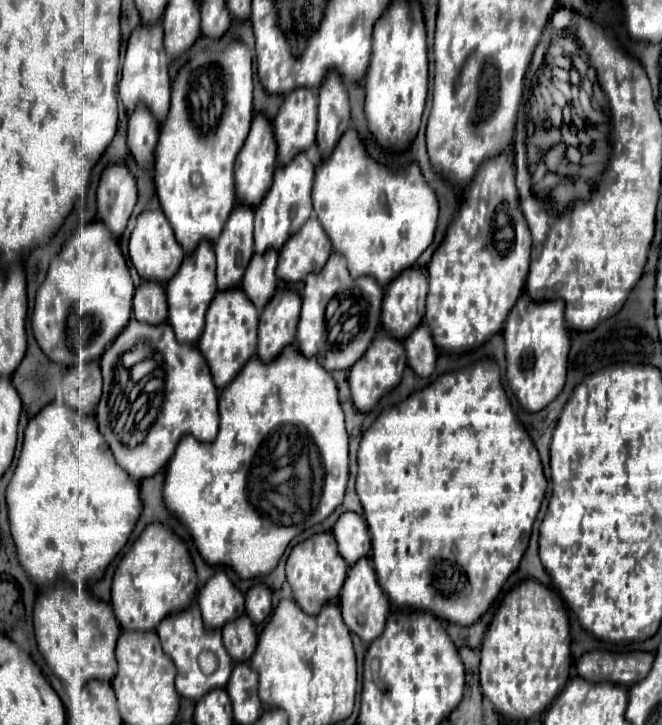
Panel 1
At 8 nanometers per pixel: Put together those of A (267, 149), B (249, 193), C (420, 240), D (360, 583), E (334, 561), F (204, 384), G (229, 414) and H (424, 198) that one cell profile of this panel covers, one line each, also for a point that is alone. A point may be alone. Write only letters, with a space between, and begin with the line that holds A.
A B
C H
D
E
F
G

